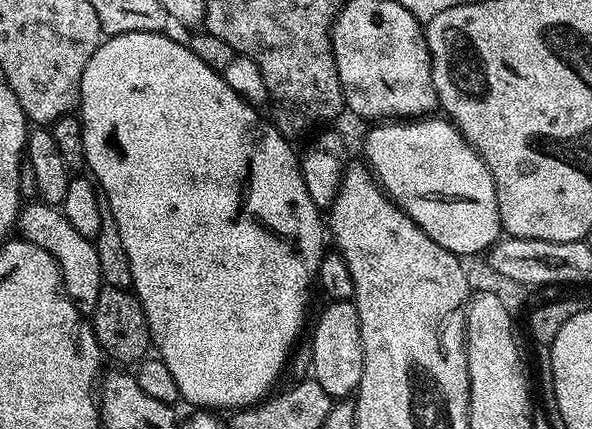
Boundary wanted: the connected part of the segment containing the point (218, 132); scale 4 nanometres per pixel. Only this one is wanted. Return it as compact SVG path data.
M127 32L121 36L107 37L100 45L98 50L94 50L94 54L90 58L90 62L86 62L86 70L82 74L82 86L80 87L80 103L78 105L78 115L80 124L84 127L84 159L86 161L87 171L90 173L91 179L98 185L99 191L102 193L102 199L108 203L108 209L112 211L114 222L118 222L118 234L122 234L122 246L126 246L126 258L130 258L130 274L132 275L131 291L139 300L142 310L148 319L148 334L151 343L158 351L158 358L162 362L166 362L167 369L170 374L174 374L174 382L178 382L178 390L181 397L186 401L189 400L192 404L197 404L195 407L200 410L216 410L212 408L228 408L227 410L241 410L249 406L256 406L261 403L273 391L272 387L276 384L276 379L280 376L280 371L284 368L284 363L288 360L288 355L292 352L292 347L296 344L296 339L300 336L300 331L304 328L304 315L308 312L308 291L314 288L316 271L320 265L320 259L326 254L324 248L324 236L326 240L326 224L322 219L322 212L316 206L313 198L310 198L310 193L306 188L306 182L303 181L303 170L301 168L301 157L296 157L293 141L287 136L283 136L271 119L259 116L257 109L249 104L247 100L241 98L229 85L225 82L221 73L214 71L210 66L206 66L206 62L202 62L202 58L198 58L190 51L187 43L176 40L171 40L168 34L158 32Z

